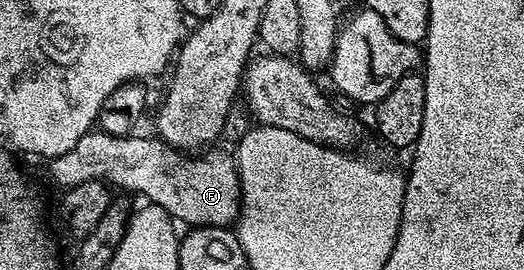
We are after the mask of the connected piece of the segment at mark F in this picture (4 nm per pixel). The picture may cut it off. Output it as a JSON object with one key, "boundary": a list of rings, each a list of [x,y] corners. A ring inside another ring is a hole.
{"boundary":[[[102,131],[86,133],[77,139],[77,147],[46,162],[47,173],[63,191],[87,181],[103,182],[111,187],[124,185],[135,193],[144,193],[150,204],[160,205],[171,218],[179,223],[184,221],[187,227],[227,227],[238,218],[241,212],[239,170],[228,154],[226,157],[223,153],[204,152],[192,156],[195,157],[192,161],[186,161],[180,150],[172,149],[158,136],[137,136],[113,137]]]}

